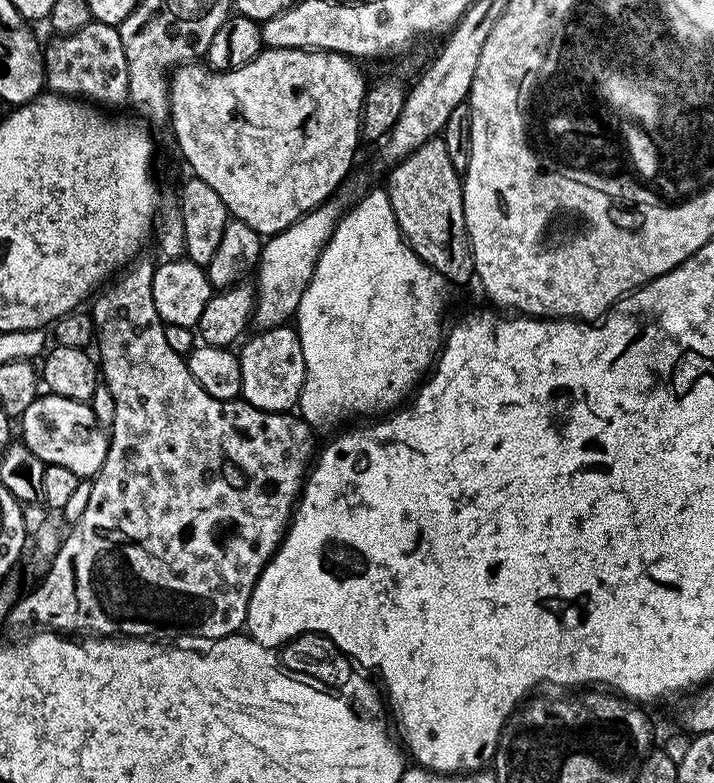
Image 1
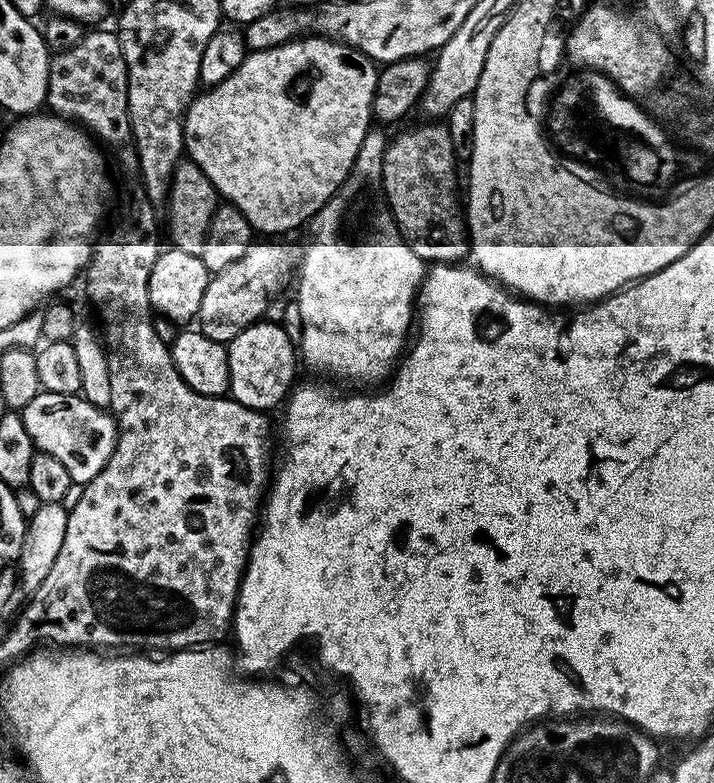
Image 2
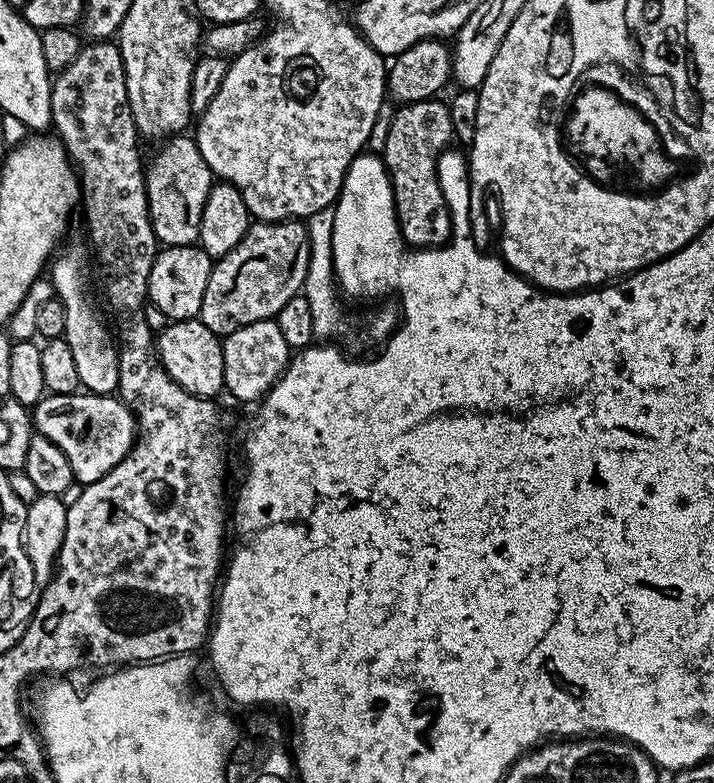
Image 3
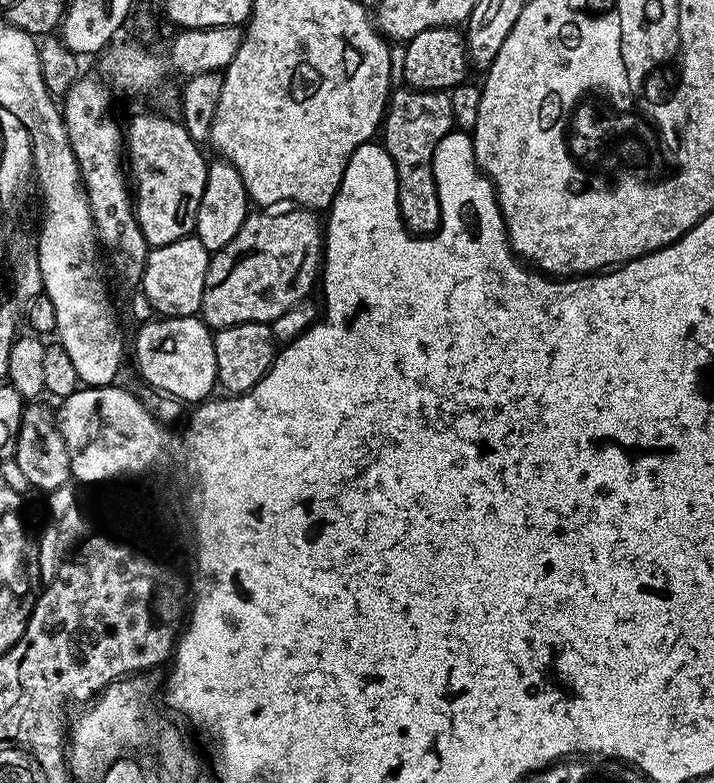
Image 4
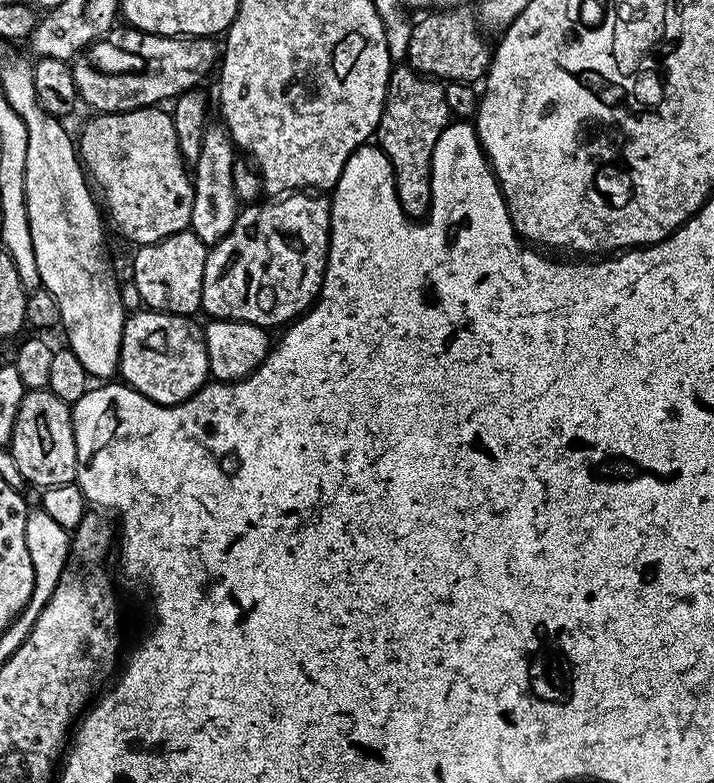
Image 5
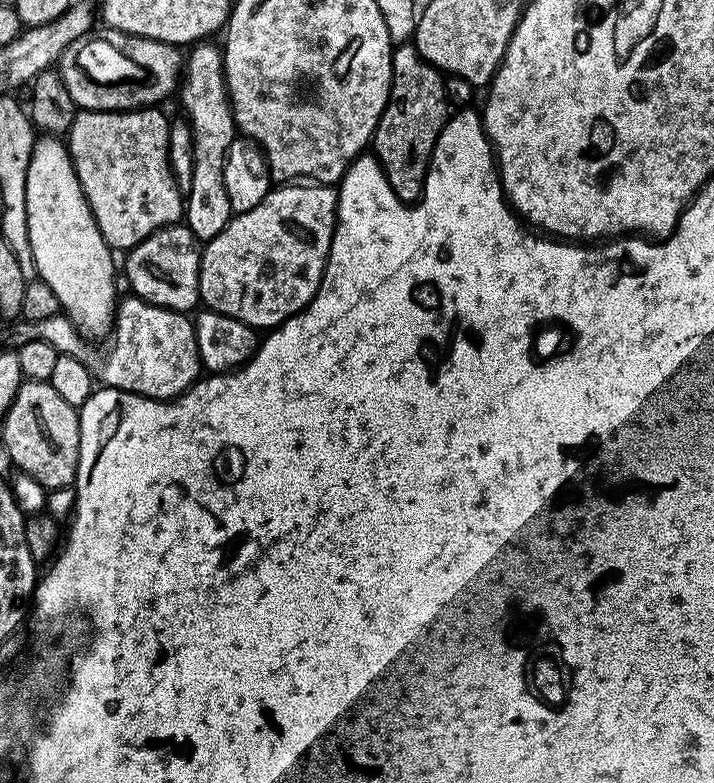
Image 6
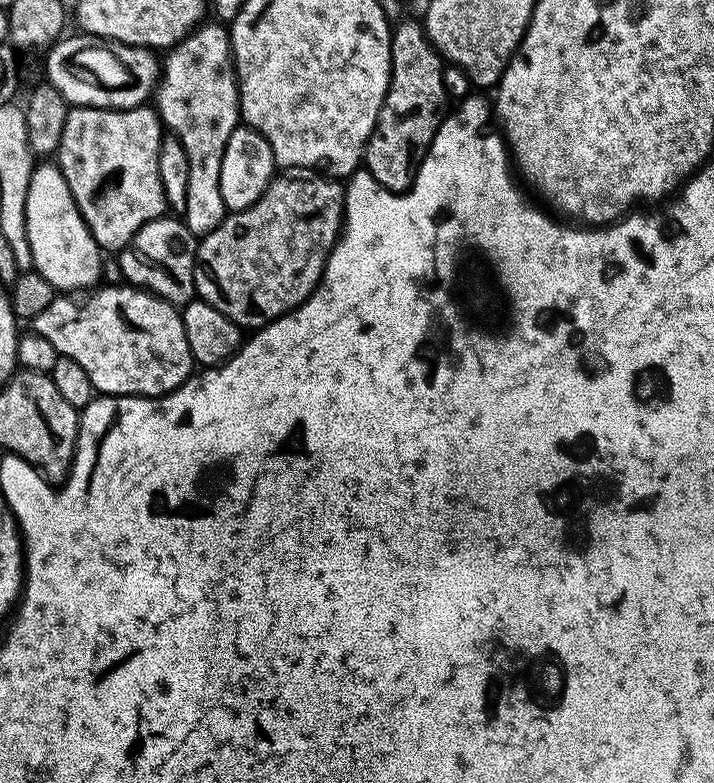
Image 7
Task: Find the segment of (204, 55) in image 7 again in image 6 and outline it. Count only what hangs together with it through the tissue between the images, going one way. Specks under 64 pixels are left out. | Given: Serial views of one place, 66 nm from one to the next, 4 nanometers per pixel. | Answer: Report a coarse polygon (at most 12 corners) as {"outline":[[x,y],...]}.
{"outline":[[217,45],[187,53],[179,96],[194,138],[186,223],[197,240],[234,215],[223,181],[238,136]]}

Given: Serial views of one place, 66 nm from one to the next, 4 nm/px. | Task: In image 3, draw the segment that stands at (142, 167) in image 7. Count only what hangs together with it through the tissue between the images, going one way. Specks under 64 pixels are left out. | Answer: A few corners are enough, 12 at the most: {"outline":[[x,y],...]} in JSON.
{"outline":[[191,135],[144,173],[154,234],[200,238],[214,177]]}

